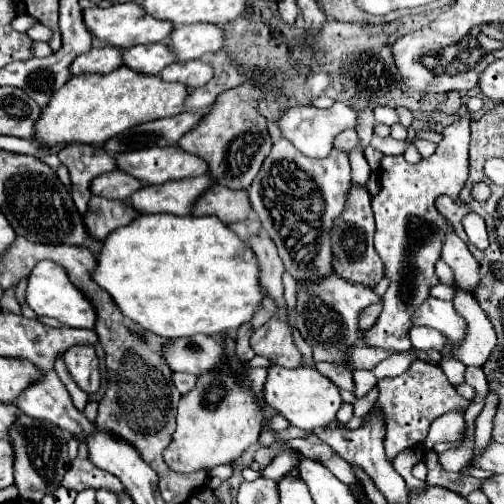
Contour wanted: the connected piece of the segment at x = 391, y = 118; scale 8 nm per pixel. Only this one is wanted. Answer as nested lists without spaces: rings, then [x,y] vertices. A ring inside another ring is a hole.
[[[377,107],[373,113],[375,113],[375,121],[377,123],[393,125],[393,123],[399,121],[399,113],[395,109],[391,109],[391,107]]]

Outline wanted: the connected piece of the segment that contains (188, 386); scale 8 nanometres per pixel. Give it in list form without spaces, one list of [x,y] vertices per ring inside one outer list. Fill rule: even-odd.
[[[175,373],[173,375],[173,383],[185,395],[185,393],[189,393],[197,385],[197,377],[189,375],[189,373]]]

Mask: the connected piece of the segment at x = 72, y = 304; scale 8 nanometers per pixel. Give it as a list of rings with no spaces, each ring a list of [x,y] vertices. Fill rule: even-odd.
[[[41,261],[33,267],[27,283],[27,303],[37,315],[53,317],[61,321],[67,327],[79,327],[79,329],[95,329],[97,311],[91,305],[91,301],[69,281],[67,271],[53,263],[53,261]]]

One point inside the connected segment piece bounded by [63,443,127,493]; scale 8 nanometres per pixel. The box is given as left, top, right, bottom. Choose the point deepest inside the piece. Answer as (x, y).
(82, 474)

